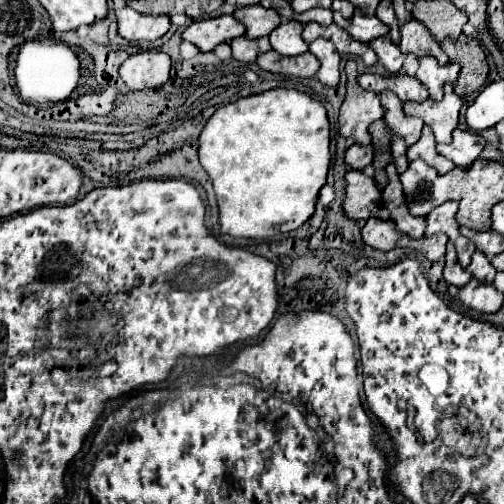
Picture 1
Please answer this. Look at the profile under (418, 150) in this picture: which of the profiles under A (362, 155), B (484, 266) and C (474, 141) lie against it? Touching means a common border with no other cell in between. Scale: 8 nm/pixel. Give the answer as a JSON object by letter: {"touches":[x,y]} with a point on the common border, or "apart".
{"A":"apart","B":"apart","C":{"touches":[444,156]}}

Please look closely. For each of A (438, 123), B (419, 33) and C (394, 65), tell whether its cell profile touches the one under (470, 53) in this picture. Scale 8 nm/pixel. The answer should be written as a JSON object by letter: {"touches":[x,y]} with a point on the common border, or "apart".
{"A":{"touches":[456,93]},"B":{"touches":[444,52]},"C":"apart"}

